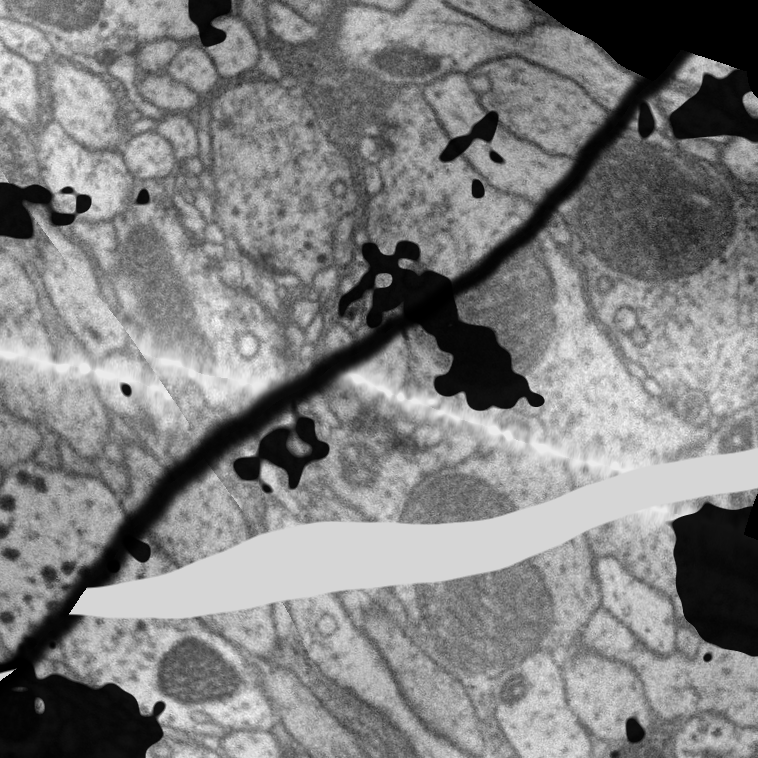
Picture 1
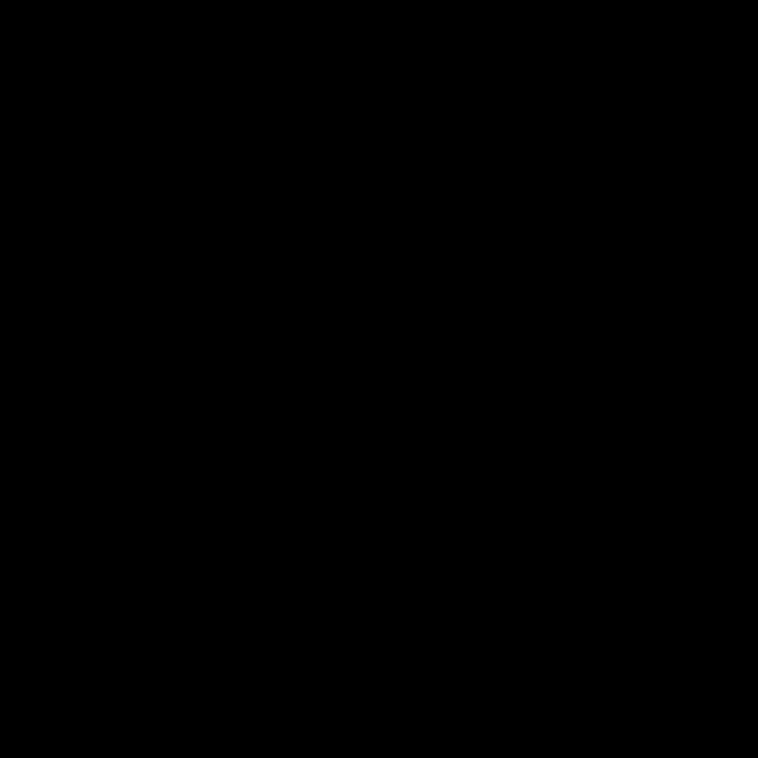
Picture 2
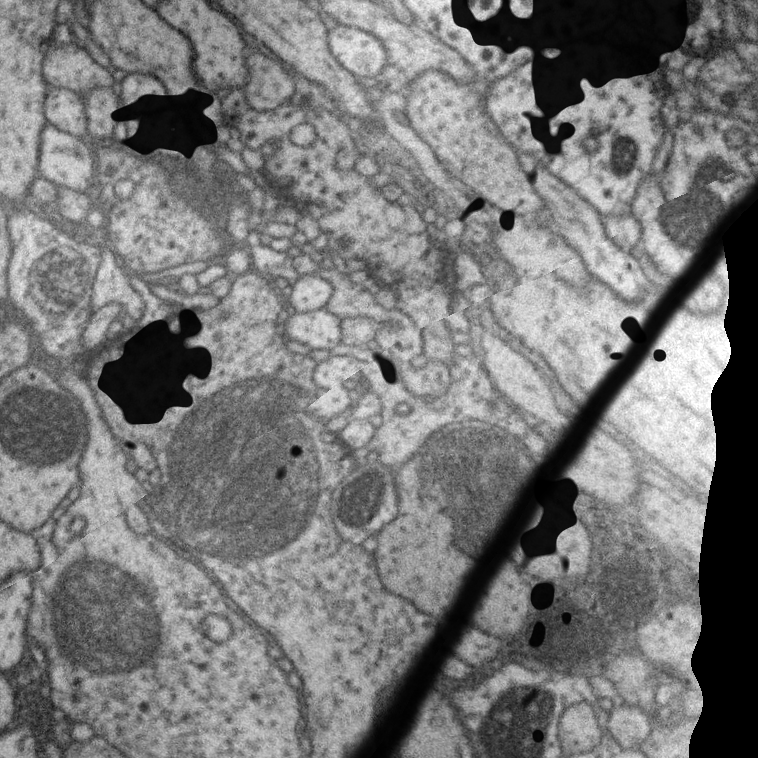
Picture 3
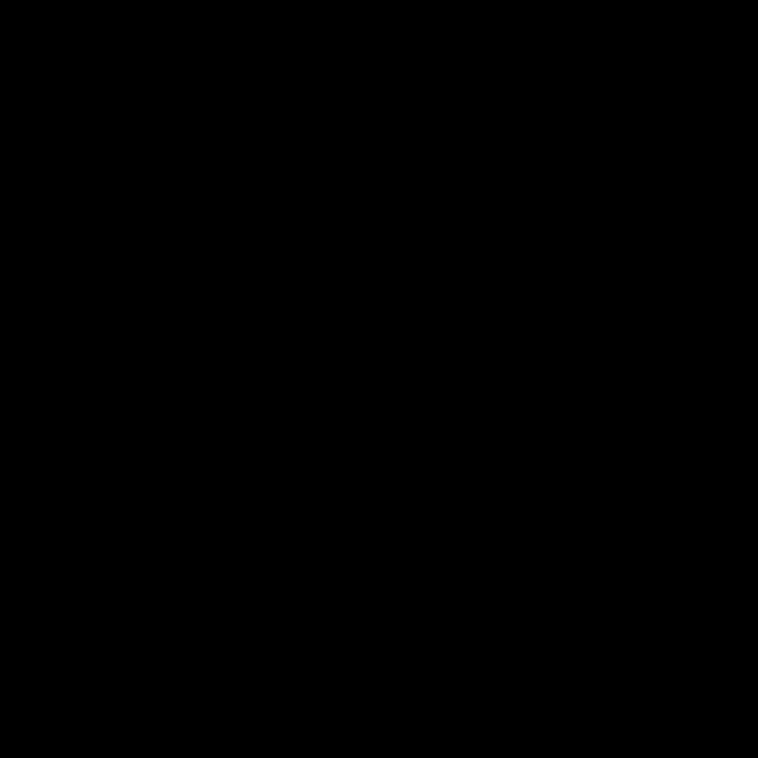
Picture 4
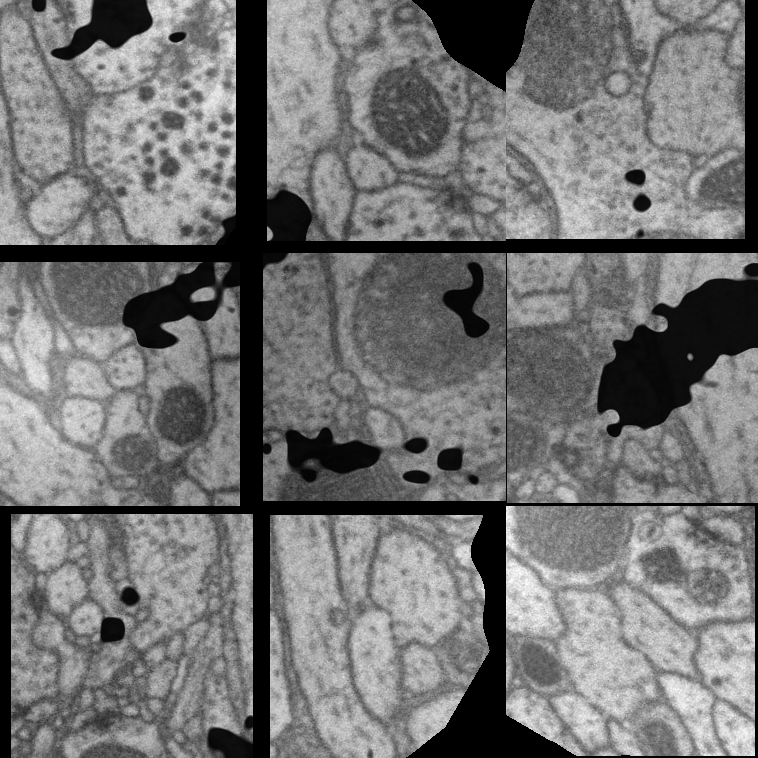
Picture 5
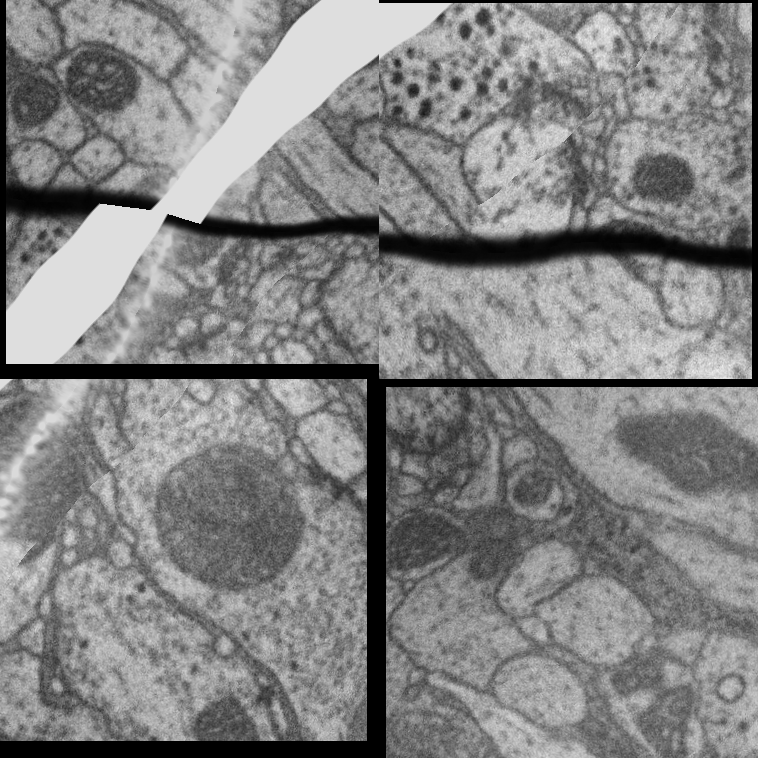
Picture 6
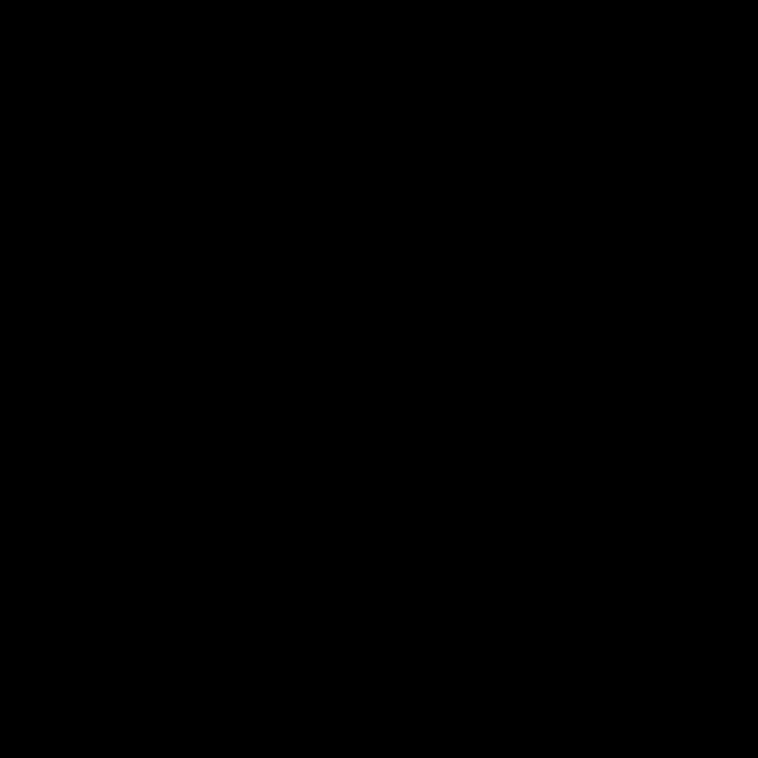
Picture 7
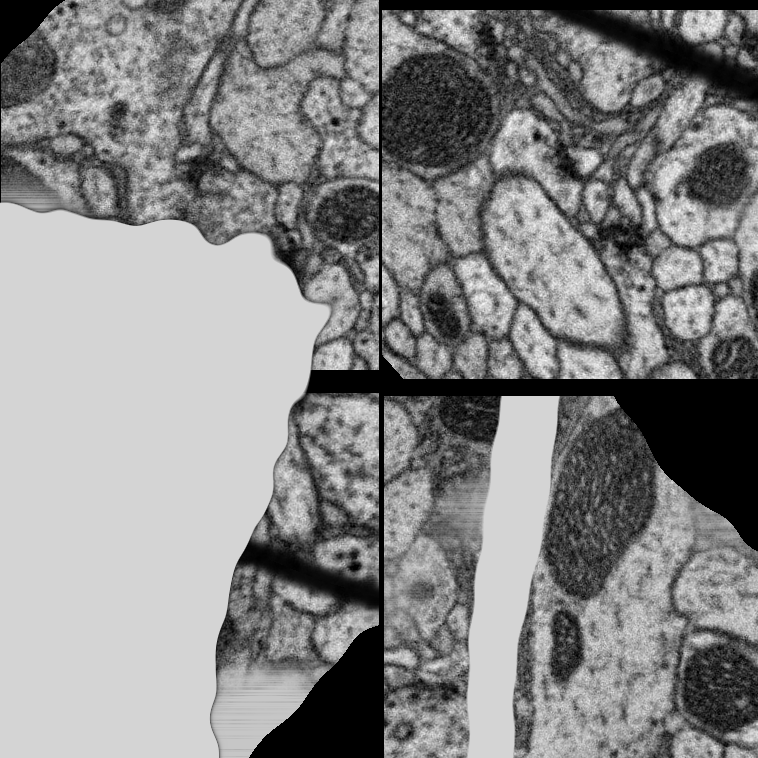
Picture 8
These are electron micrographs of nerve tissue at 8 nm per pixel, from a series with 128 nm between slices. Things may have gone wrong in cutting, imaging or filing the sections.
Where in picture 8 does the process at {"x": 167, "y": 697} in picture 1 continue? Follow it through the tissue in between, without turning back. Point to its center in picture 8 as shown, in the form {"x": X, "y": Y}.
{"x": 370, "y": 457}

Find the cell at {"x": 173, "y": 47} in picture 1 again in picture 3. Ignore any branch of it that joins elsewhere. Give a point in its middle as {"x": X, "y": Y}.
{"x": 67, "y": 67}

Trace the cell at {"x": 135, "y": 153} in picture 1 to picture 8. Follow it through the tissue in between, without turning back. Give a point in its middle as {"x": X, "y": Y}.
{"x": 718, "y": 261}

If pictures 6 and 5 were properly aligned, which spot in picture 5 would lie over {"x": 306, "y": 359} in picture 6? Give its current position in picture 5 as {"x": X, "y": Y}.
{"x": 88, "y": 597}

